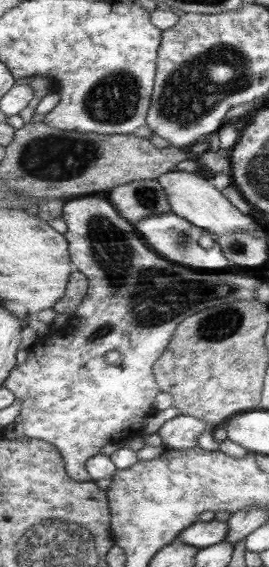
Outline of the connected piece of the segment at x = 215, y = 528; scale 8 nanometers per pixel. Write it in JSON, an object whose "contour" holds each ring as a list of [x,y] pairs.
{"contour":[[[213,519],[208,522],[196,521],[189,526],[176,541],[182,541],[198,550],[220,544],[227,540],[229,535],[229,521]]]}

